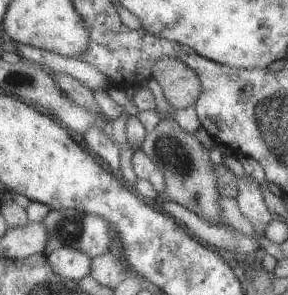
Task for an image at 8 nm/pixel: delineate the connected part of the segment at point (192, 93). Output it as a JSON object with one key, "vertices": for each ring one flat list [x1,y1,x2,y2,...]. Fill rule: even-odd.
{"vertices":[[162,57,155,63,152,77,174,110,195,106,202,95,203,84,198,73,179,58]]}

